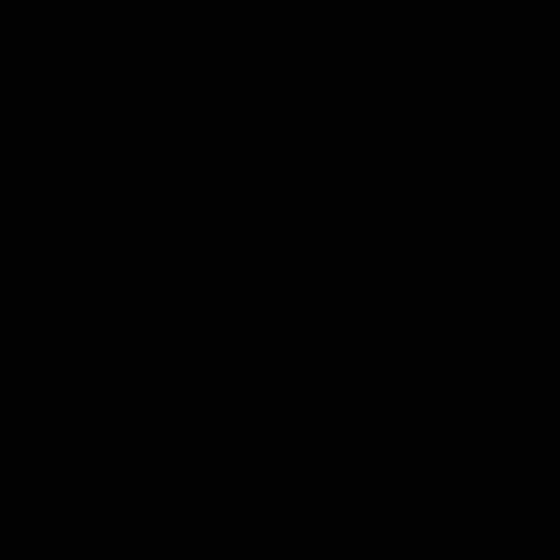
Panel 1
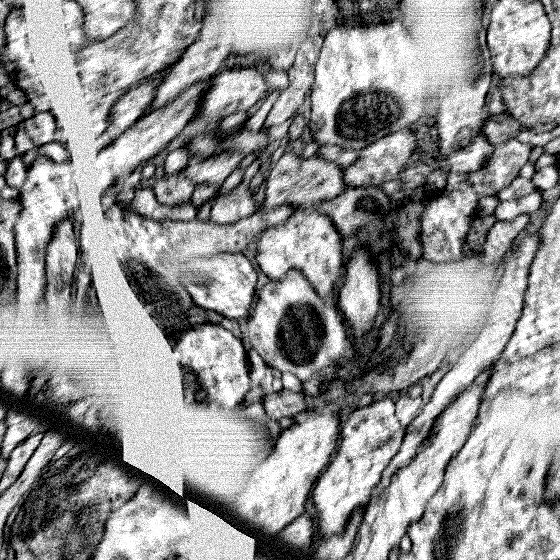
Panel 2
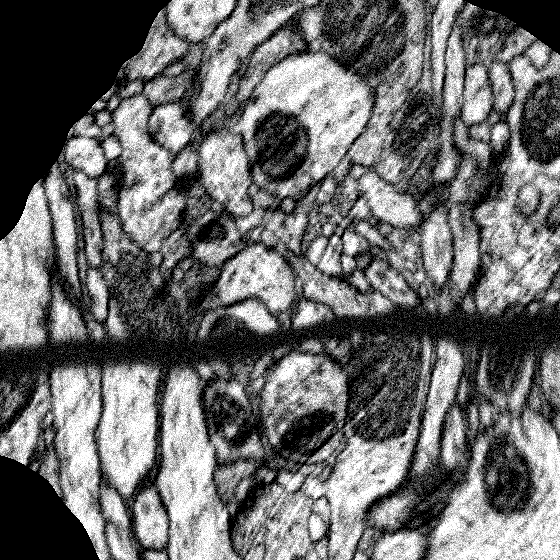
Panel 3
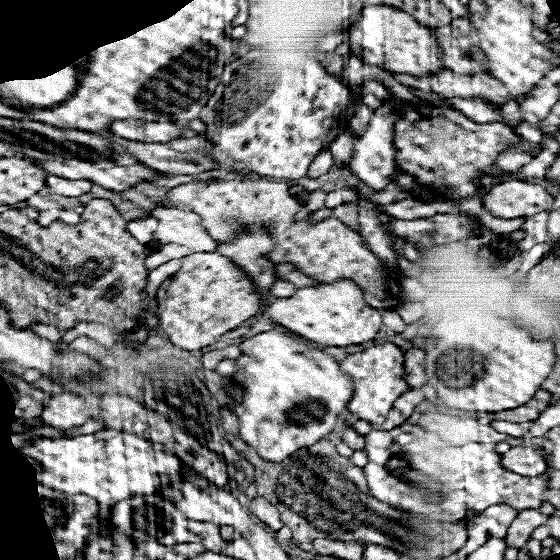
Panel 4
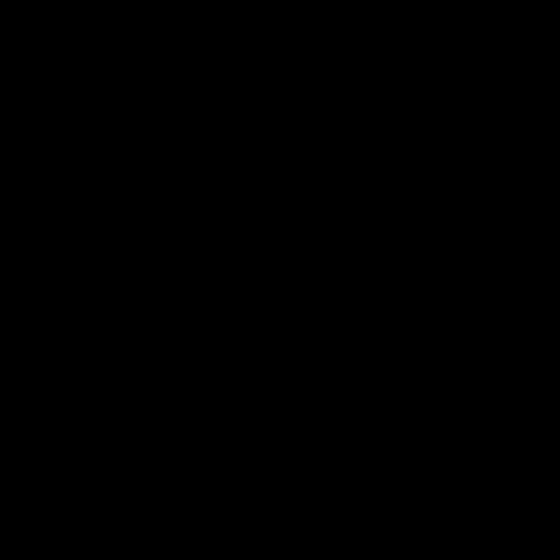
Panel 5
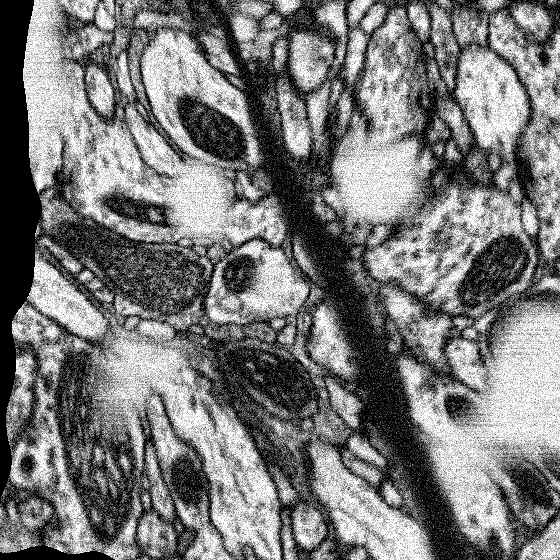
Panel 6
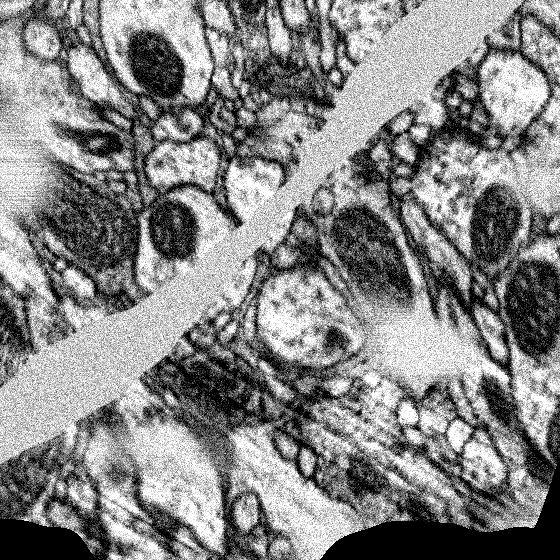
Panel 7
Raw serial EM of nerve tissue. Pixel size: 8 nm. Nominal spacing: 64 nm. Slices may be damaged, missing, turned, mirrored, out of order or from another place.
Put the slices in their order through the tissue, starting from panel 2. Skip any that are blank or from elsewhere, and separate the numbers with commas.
2, 3, 7, 6, 4

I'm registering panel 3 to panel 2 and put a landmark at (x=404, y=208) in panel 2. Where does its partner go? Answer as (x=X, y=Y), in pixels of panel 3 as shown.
(x=189, y=215)

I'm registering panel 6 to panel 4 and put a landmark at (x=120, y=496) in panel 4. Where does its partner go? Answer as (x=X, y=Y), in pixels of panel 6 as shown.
(x=215, y=505)

